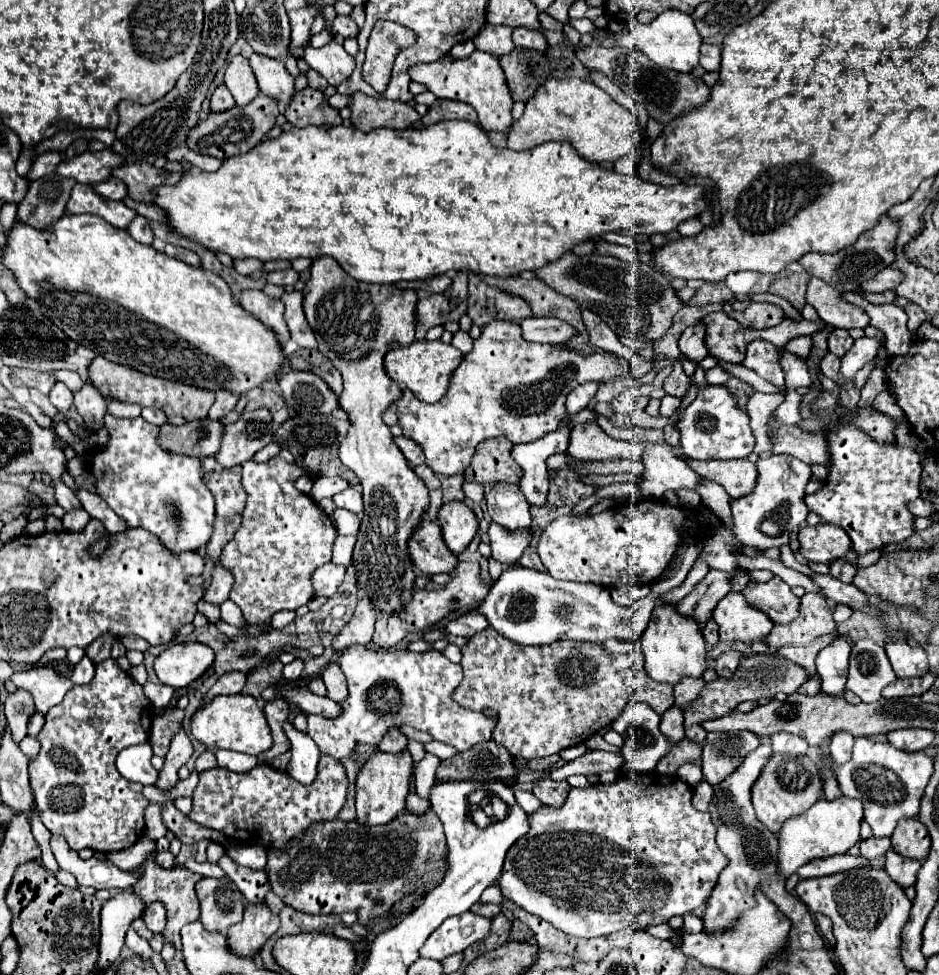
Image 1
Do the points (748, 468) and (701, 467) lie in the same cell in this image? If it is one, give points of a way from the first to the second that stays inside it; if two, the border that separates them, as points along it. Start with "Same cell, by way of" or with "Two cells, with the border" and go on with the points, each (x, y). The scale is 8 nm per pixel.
Same cell, by way of (725, 472)

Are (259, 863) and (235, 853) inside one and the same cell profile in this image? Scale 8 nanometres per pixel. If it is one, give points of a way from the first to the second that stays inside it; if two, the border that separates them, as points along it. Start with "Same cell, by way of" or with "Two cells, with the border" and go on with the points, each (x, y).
Same cell, by way of (247, 855)

